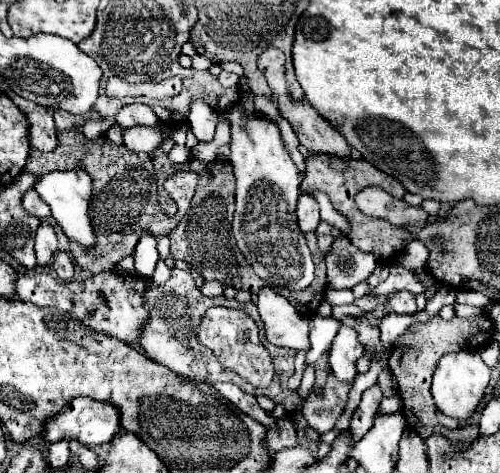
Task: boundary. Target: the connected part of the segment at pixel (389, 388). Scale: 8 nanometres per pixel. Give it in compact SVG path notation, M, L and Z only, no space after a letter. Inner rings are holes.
M389 368L387 370L383 370L381 374L379 374L377 383L381 386L381 391L384 396L389 397L396 392L396 385L393 378L393 374L389 372Z

